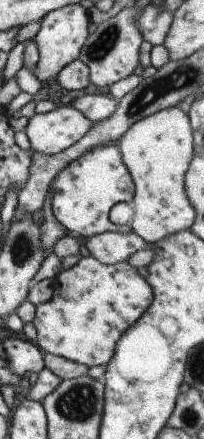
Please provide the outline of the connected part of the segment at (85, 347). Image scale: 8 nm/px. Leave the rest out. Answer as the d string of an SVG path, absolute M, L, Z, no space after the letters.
M81 256L77 264L52 279L52 287L52 297L36 308L36 315L32 321L37 331L37 344L46 353L65 357L88 367L108 364L117 341L141 318L154 299L152 288L146 278L141 277L137 269L127 261L106 265L96 258Z

